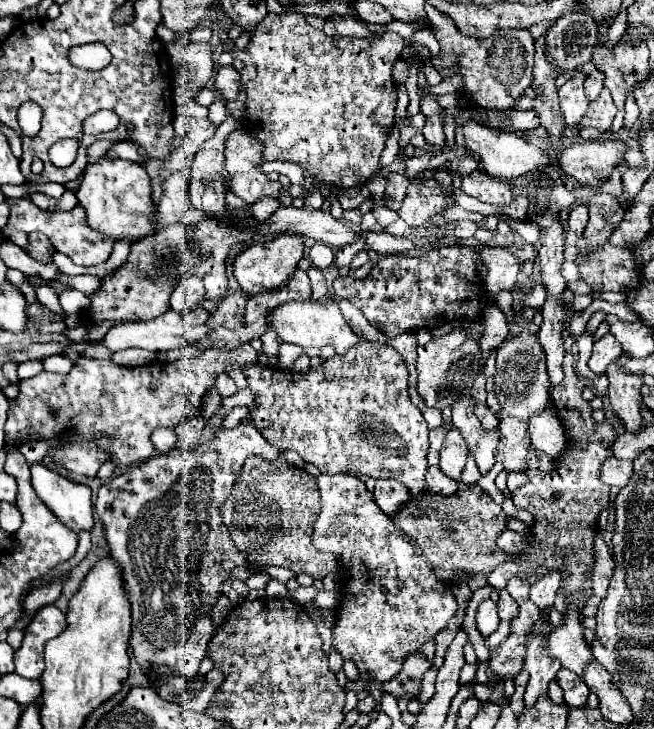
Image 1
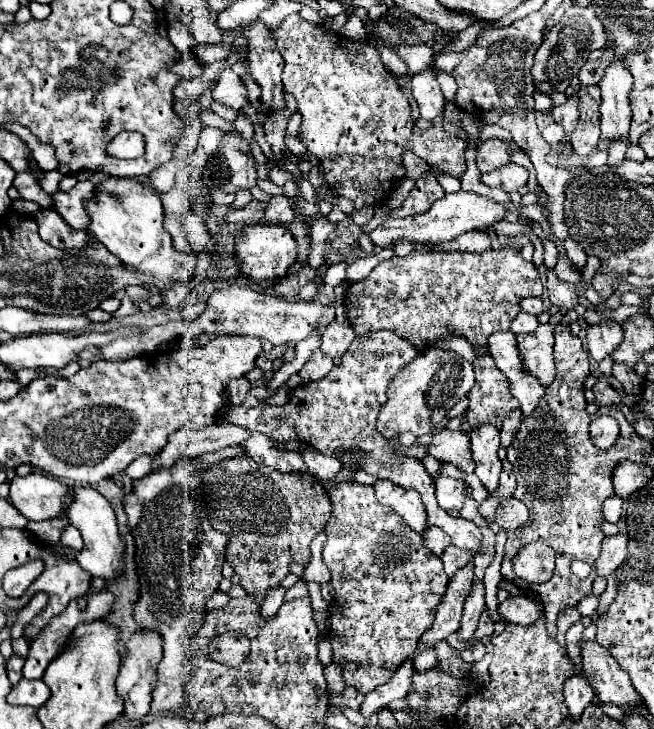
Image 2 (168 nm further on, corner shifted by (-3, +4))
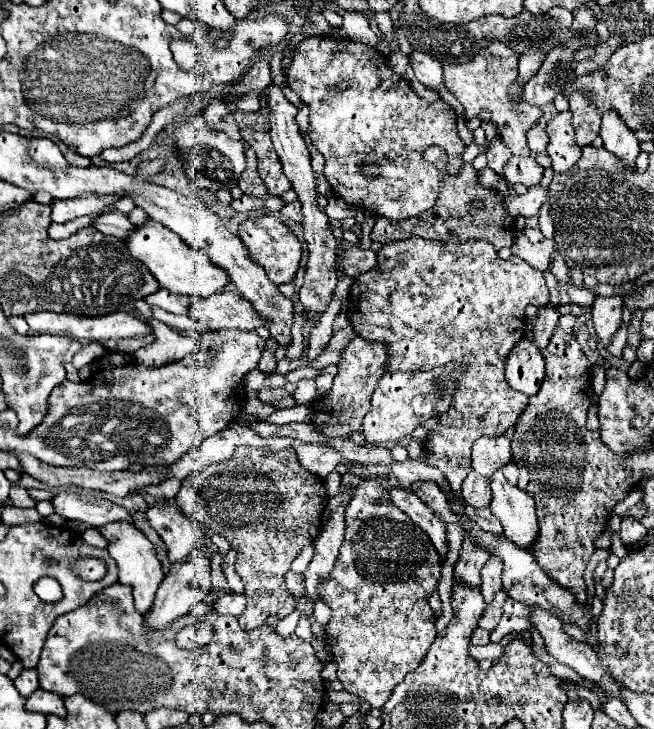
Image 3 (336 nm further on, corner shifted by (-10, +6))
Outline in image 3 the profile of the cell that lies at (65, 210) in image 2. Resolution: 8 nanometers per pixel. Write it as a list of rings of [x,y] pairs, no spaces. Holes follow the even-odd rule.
[[[112,210],[108,214],[100,214],[96,216],[96,220],[92,222],[92,228],[100,230],[102,234],[108,234],[108,236],[116,236],[116,238],[126,238],[128,232],[134,228],[128,220],[126,214],[122,214],[120,210]]]

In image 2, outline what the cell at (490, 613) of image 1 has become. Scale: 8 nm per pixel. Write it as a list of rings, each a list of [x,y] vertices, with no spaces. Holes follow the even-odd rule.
[[[483,612],[481,618],[479,618],[479,626],[477,626],[475,634],[471,636],[471,640],[481,640],[481,638],[485,638],[485,636],[491,636],[493,630],[495,630],[495,624],[489,620],[487,612]]]

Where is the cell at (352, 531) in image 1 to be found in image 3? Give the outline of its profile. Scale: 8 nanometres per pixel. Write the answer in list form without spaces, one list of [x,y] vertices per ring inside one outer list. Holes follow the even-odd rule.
[[[364,480],[356,486],[344,516],[346,538],[340,546],[332,578],[320,590],[322,598],[332,608],[332,620],[326,624],[326,644],[338,666],[338,680],[344,690],[360,696],[372,708],[382,708],[384,702],[388,702],[392,688],[400,684],[408,670],[420,666],[424,654],[436,638],[436,618],[434,610],[428,606],[428,598],[438,590],[438,582],[442,578],[440,554],[428,536],[400,508],[394,506],[386,486],[380,480]]]

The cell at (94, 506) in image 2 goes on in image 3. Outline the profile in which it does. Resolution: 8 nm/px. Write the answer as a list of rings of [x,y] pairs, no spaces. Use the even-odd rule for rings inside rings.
[[[110,522],[108,526],[98,526],[96,530],[100,530],[100,534],[104,534],[104,538],[108,540],[108,554],[116,560],[118,566],[118,582],[124,586],[132,586],[132,594],[134,594],[134,602],[136,602],[136,610],[140,614],[146,614],[154,602],[154,594],[162,582],[162,570],[160,570],[160,562],[156,558],[154,546],[150,544],[150,540],[130,522]]]

